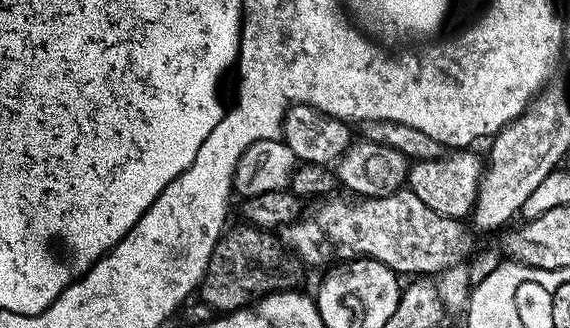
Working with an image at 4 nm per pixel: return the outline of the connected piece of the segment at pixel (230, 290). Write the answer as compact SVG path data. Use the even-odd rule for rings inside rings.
M231 225L219 238L208 260L208 268L202 277L200 287L202 302L206 306L211 306L214 312L241 310L243 306L250 306L253 302L267 298L277 291L295 289L299 285L297 282L302 278L302 270L304 271L303 263L299 262L297 257L291 256L271 231L262 230L259 226L237 225Z

